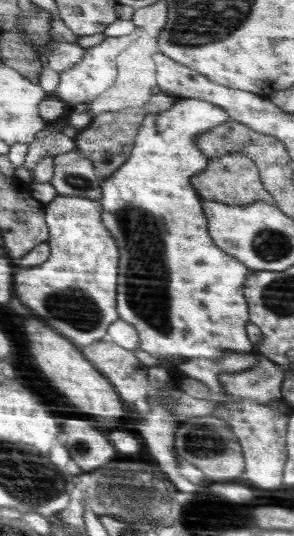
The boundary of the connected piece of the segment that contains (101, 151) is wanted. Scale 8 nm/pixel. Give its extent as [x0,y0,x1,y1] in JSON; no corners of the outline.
[74,92,178,180]

